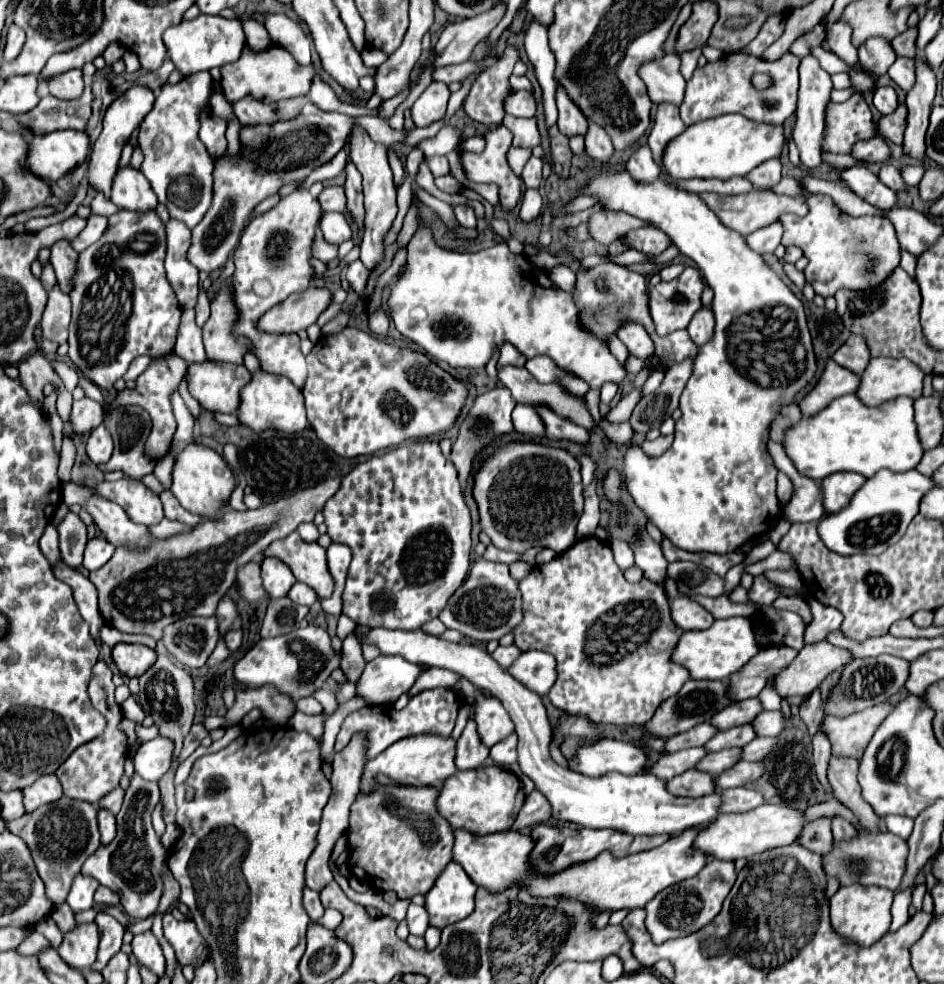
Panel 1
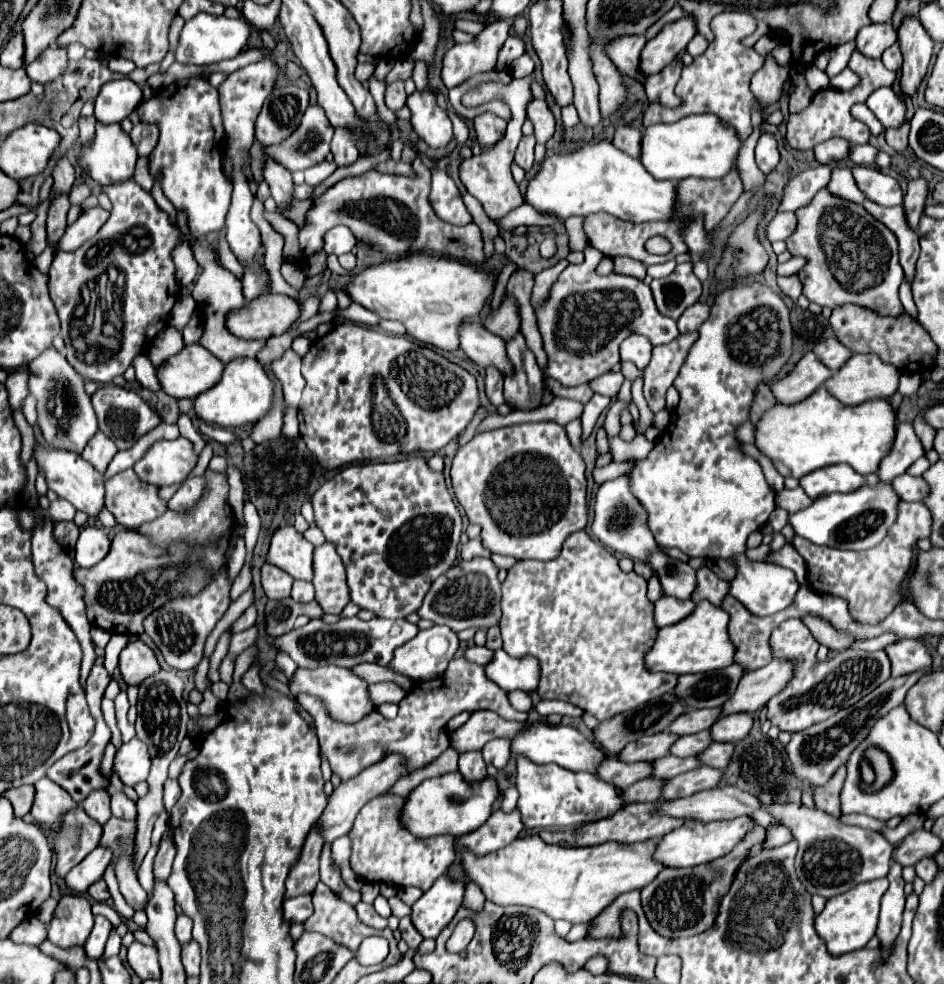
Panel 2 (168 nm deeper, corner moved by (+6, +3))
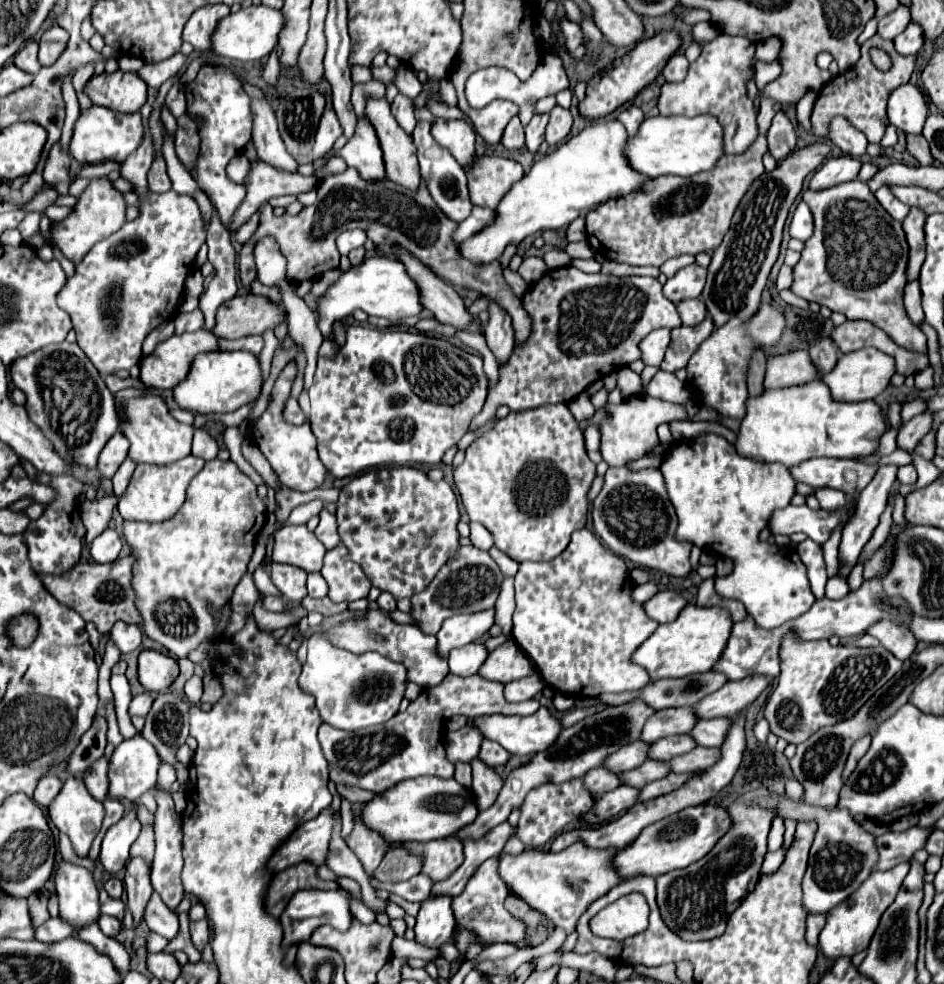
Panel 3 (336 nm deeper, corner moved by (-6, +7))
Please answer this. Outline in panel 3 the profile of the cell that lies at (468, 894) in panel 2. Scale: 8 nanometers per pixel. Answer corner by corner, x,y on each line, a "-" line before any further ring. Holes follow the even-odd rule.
498,858
486,860
478,868
478,872
474,872
474,876
468,880
464,892
452,900
452,908
454,908
454,916
456,916
456,930
468,928
468,930
474,930
482,938
480,946
468,948
466,958
478,956
486,946
496,944
496,942
518,942
526,934
526,926
520,920
516,920
514,916
510,916
510,912
504,908
504,898
508,896
508,888
502,882
502,878
498,876
496,866
498,866

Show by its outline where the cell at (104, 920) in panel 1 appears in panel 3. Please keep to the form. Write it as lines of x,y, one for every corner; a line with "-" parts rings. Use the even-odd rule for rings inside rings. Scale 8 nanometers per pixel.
100,916
98,926
106,936
116,936
120,932
120,920
114,916

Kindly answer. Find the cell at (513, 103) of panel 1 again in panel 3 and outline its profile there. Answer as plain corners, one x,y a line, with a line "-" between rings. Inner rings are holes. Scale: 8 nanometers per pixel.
556,104
550,110
550,122
548,122
548,128
546,128
546,142
550,146
562,142
568,136
570,128
572,128
572,114
570,114
570,110
566,110
566,108

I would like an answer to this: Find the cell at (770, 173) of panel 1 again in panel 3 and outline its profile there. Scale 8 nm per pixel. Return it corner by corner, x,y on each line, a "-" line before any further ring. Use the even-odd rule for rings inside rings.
778,112
772,120
772,126
768,130
768,150
776,162
784,160
784,156
790,156
796,150
794,126
784,112

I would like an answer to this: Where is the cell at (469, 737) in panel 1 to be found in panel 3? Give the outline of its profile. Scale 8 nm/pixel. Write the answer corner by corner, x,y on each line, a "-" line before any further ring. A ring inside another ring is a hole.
474,758
472,762
472,772
474,772
474,782
472,782
472,792
476,796
476,804
480,810
486,810
494,804
500,788
502,788
502,778
494,768
484,764
480,758

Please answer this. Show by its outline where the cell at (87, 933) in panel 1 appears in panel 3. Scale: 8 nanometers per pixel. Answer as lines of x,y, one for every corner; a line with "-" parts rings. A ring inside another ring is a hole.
62,862
54,874
60,898
60,918
74,930
90,926
100,918
98,888
86,868

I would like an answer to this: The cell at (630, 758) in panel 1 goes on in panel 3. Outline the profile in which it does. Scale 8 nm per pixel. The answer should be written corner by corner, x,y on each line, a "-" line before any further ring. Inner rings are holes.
540,706
540,710
536,714
532,714
532,716
502,716
502,714
494,714
494,716
472,718
470,724
480,728
482,734
488,740
498,742
510,754
516,754
516,756
534,756
534,754
546,750
550,744
554,744
554,740
558,740
558,734
564,730
558,724
558,720
548,712
546,706

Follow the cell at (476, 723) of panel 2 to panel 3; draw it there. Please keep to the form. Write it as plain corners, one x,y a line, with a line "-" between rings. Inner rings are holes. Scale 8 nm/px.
464,726
456,732
448,732
448,736
446,736
448,760
450,762
456,762
456,760
470,762
472,758
478,756
482,740
484,740
482,732
478,732
478,728
470,728
470,726

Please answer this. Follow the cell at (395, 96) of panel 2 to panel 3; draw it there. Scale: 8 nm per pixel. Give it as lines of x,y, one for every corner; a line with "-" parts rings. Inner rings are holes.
398,94
392,102
392,114
398,120
398,124
404,128
404,132
412,134
416,128
416,116
414,116
414,102
408,96

